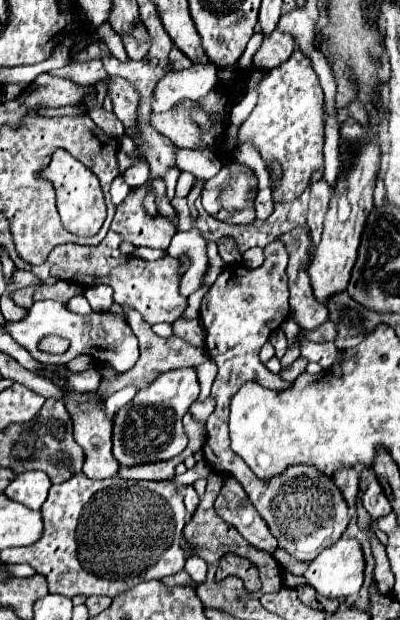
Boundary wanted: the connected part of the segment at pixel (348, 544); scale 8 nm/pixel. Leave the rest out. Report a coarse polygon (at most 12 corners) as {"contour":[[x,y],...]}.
{"contour":[[339,538],[309,562],[307,584],[347,598],[363,584],[361,544]]}

